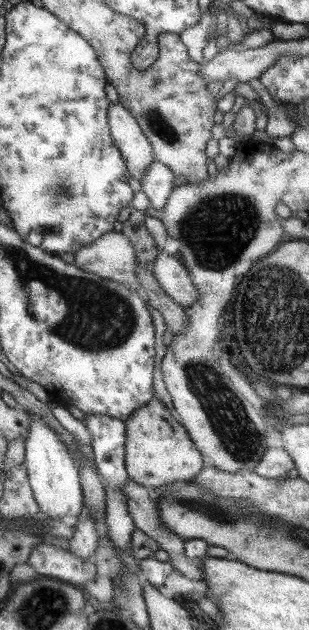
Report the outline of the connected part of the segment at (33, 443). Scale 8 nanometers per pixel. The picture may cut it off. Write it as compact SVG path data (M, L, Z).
M26 411L31 419L31 427L25 439L23 466L27 468L27 479L39 506L39 512L59 519L64 515L78 517L83 504L83 493L78 479L78 470L72 455L59 436L40 421L33 413Z

